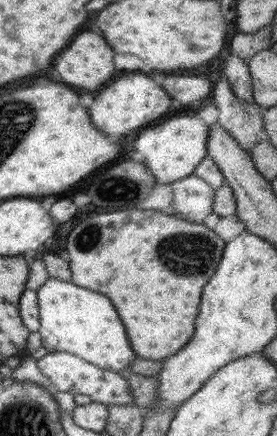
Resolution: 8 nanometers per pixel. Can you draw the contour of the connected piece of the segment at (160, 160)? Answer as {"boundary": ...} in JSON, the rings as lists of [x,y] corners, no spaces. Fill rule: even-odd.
{"boundary":[[[173,116],[138,135],[134,149],[144,155],[144,164],[150,169],[157,184],[171,184],[182,180],[195,170],[195,167],[207,156],[209,125],[196,116]]]}

